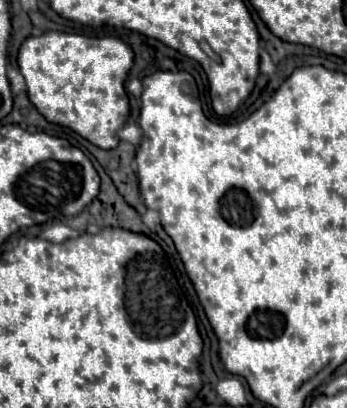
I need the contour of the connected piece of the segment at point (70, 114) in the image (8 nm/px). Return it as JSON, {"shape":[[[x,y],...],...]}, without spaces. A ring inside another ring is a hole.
{"shape":[[[47,31],[37,37],[27,37],[17,55],[17,65],[27,83],[29,101],[37,107],[37,111],[51,123],[63,125],[79,133],[83,139],[91,141],[101,149],[115,149],[119,143],[117,133],[125,125],[129,115],[129,99],[123,87],[123,81],[133,65],[133,51],[117,37],[85,37],[85,35],[69,35],[59,31]]]}

